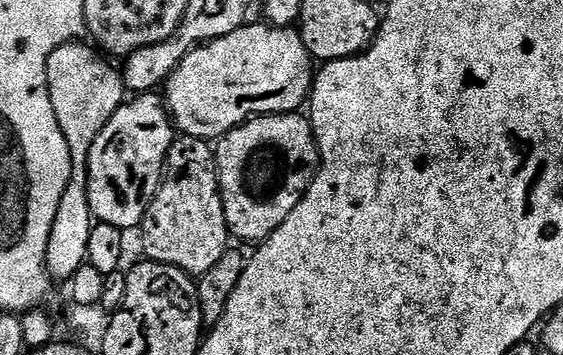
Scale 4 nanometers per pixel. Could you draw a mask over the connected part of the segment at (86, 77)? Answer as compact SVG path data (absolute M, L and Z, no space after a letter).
M78 40L68 42L56 48L47 61L47 84L50 88L51 104L54 105L54 112L58 117L59 130L70 148L72 168L72 179L70 184L66 184L66 192L62 192L62 204L58 204L58 216L54 216L48 245L49 271L64 280L73 278L80 266L88 261L90 232L94 225L88 195L89 150L101 134L102 128L126 98L126 87L121 73L106 64L106 60L91 45L88 47L84 44L87 43Z

